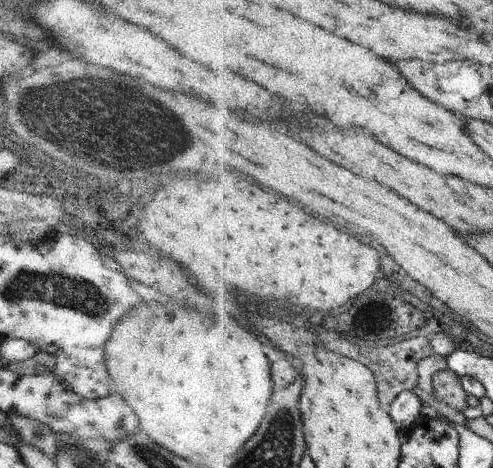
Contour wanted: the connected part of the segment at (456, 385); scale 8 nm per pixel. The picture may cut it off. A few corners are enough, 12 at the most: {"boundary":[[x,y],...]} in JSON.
{"boundary":[[451,369],[434,376],[434,395],[464,413],[463,378]]}

